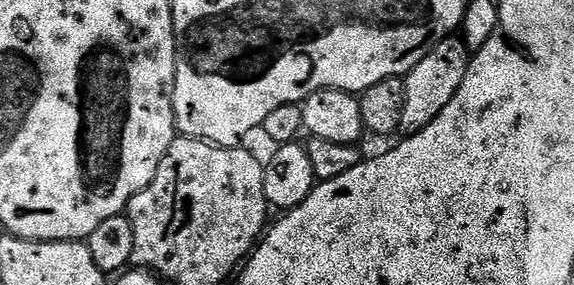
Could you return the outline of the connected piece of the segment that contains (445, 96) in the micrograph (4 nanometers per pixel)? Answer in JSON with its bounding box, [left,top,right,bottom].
[399,36,470,136]

